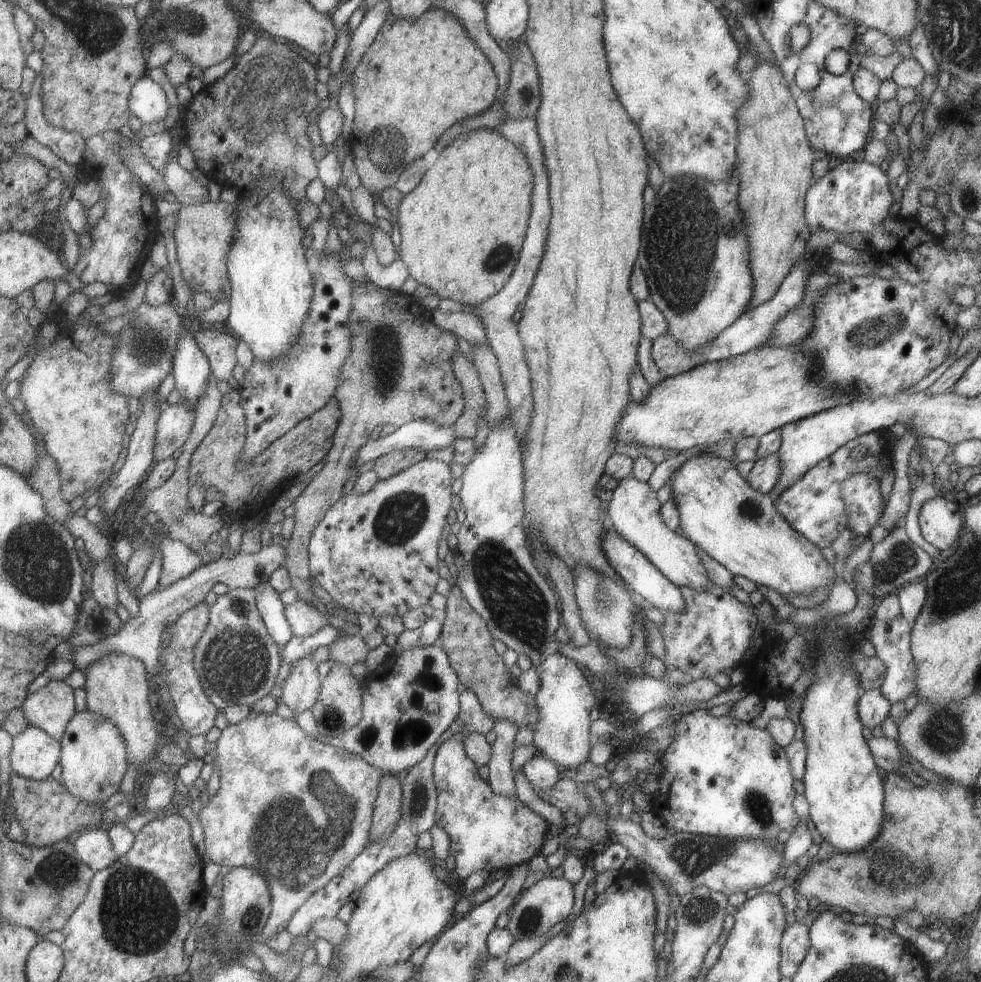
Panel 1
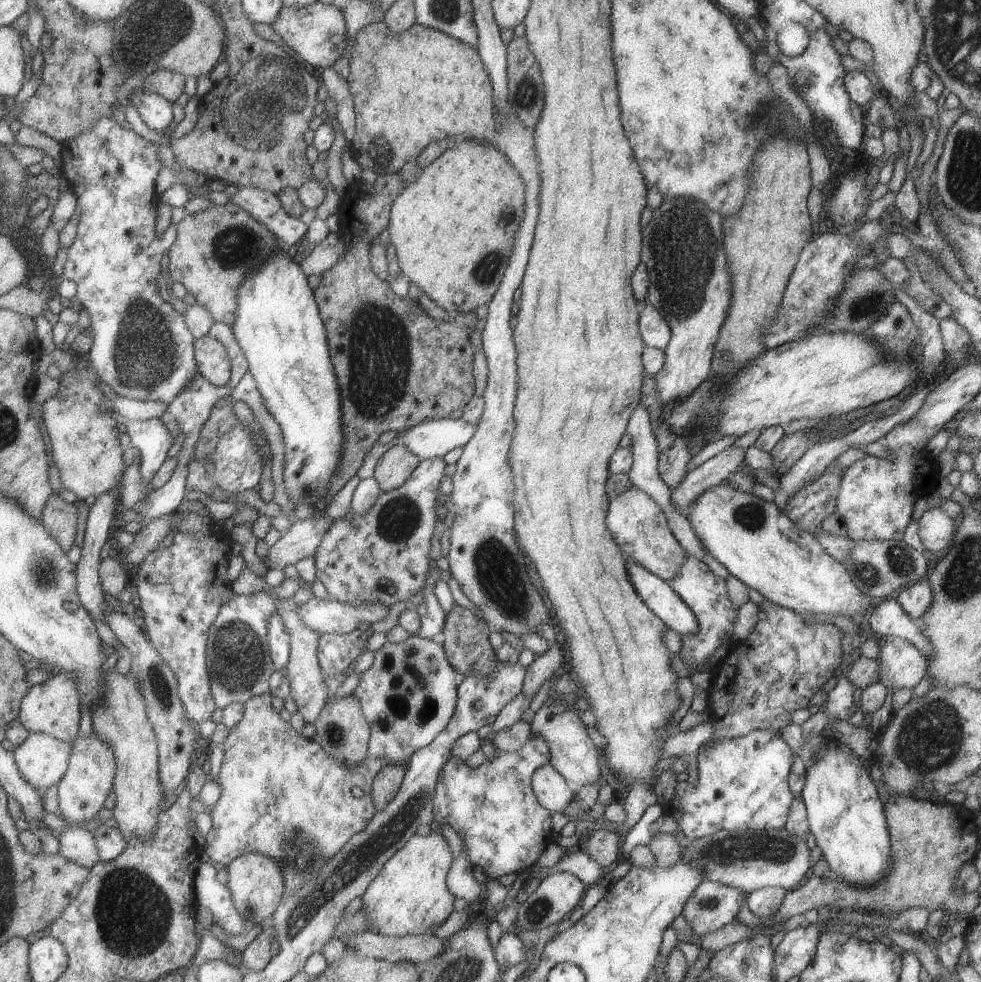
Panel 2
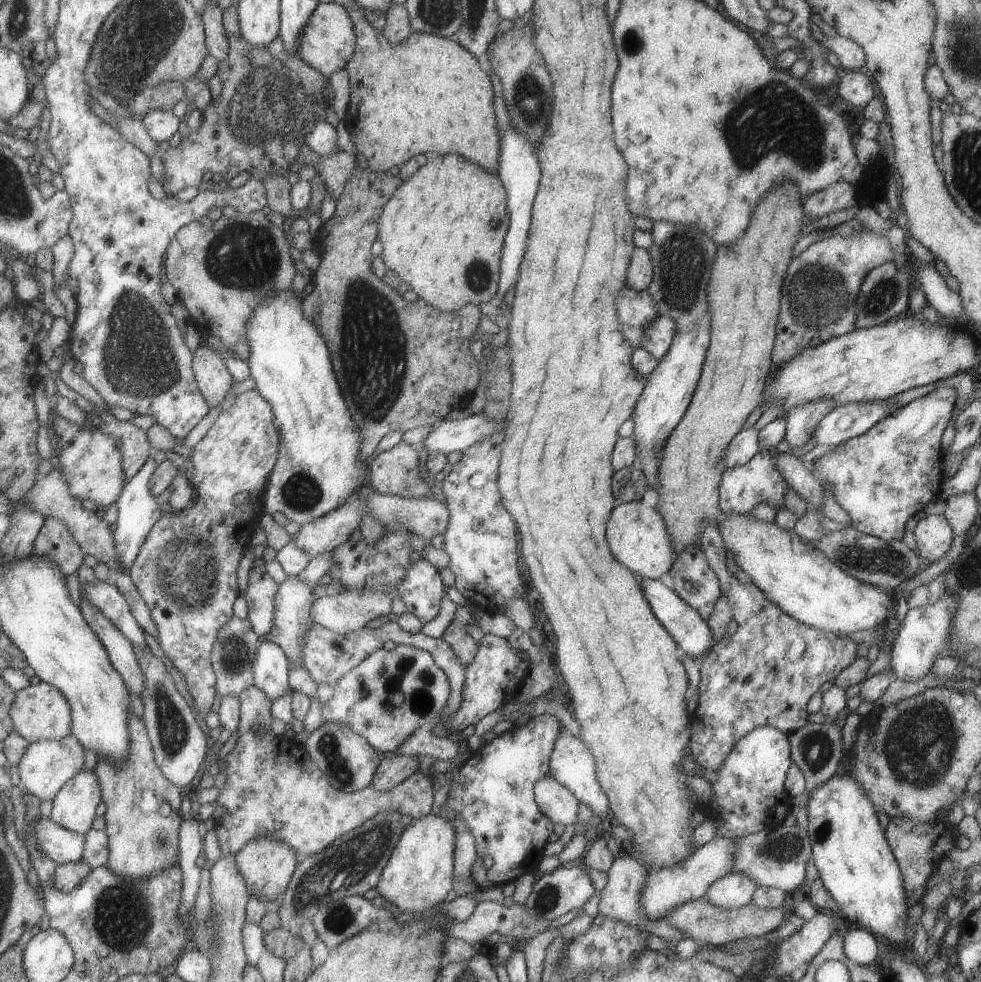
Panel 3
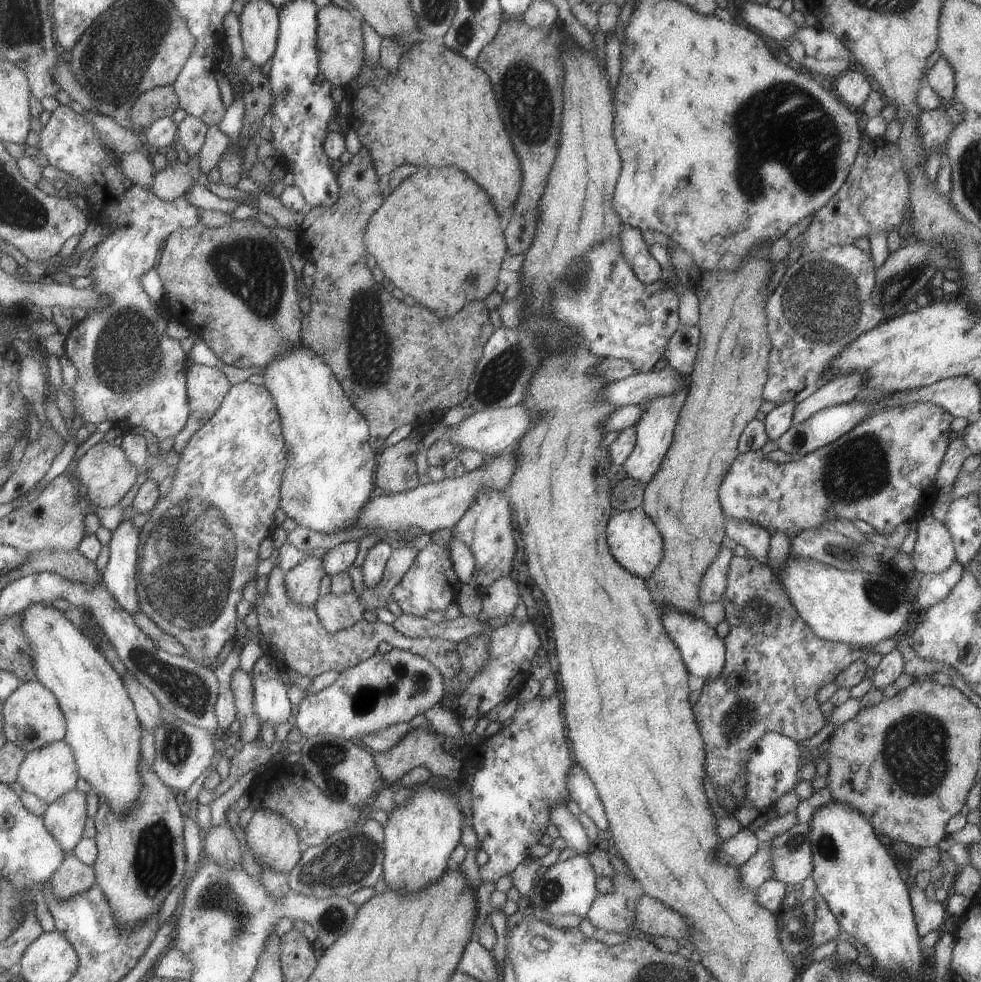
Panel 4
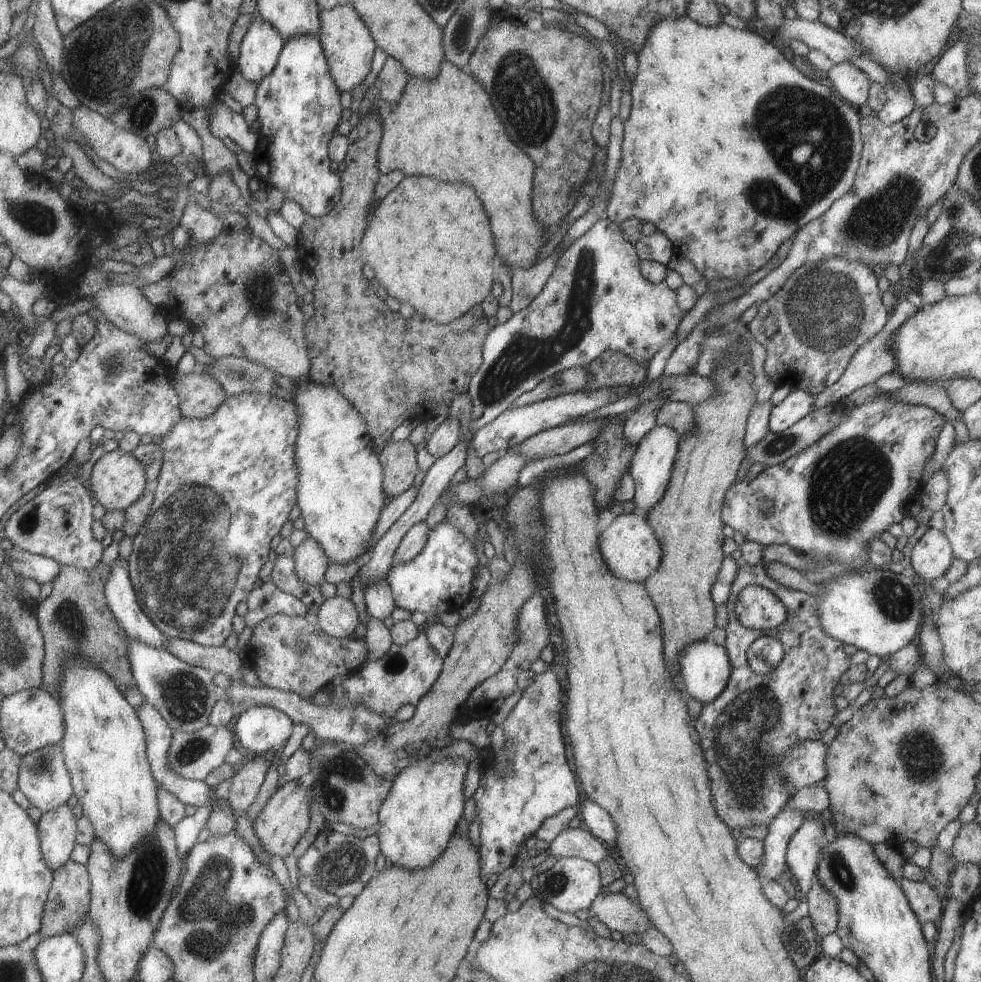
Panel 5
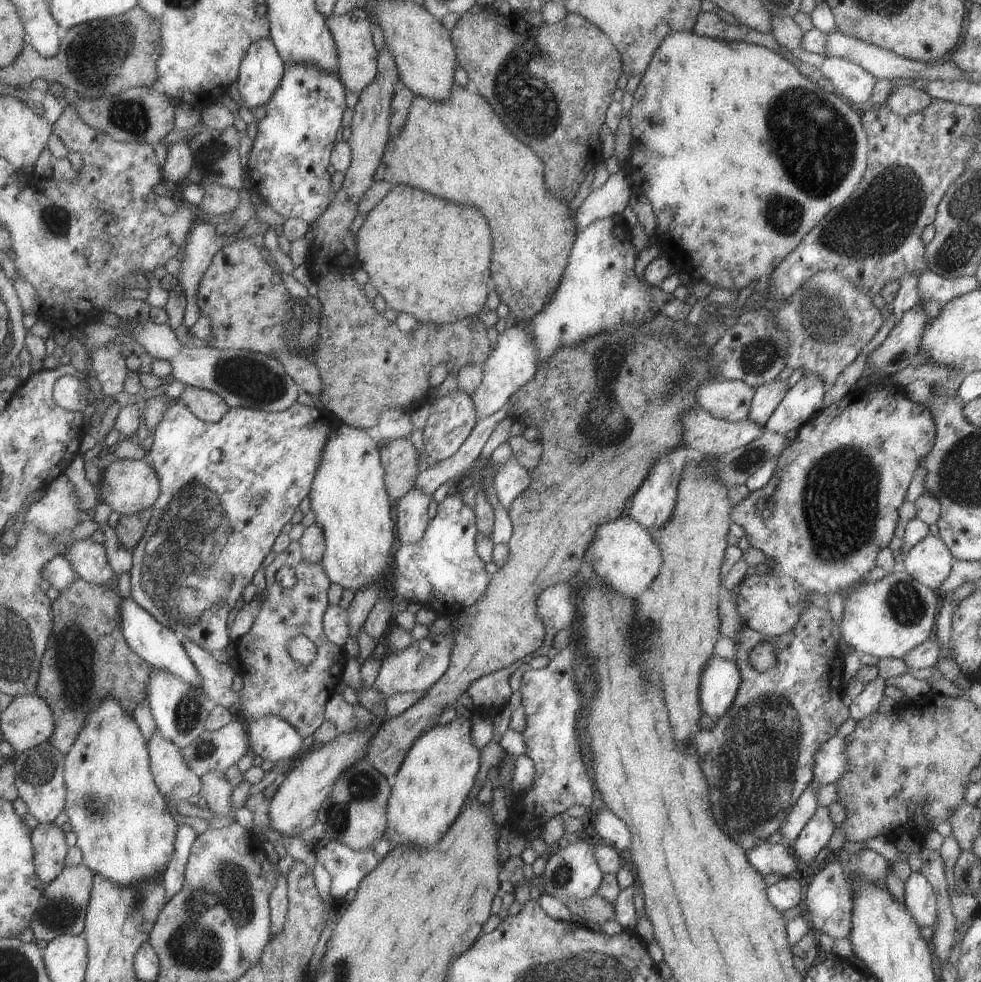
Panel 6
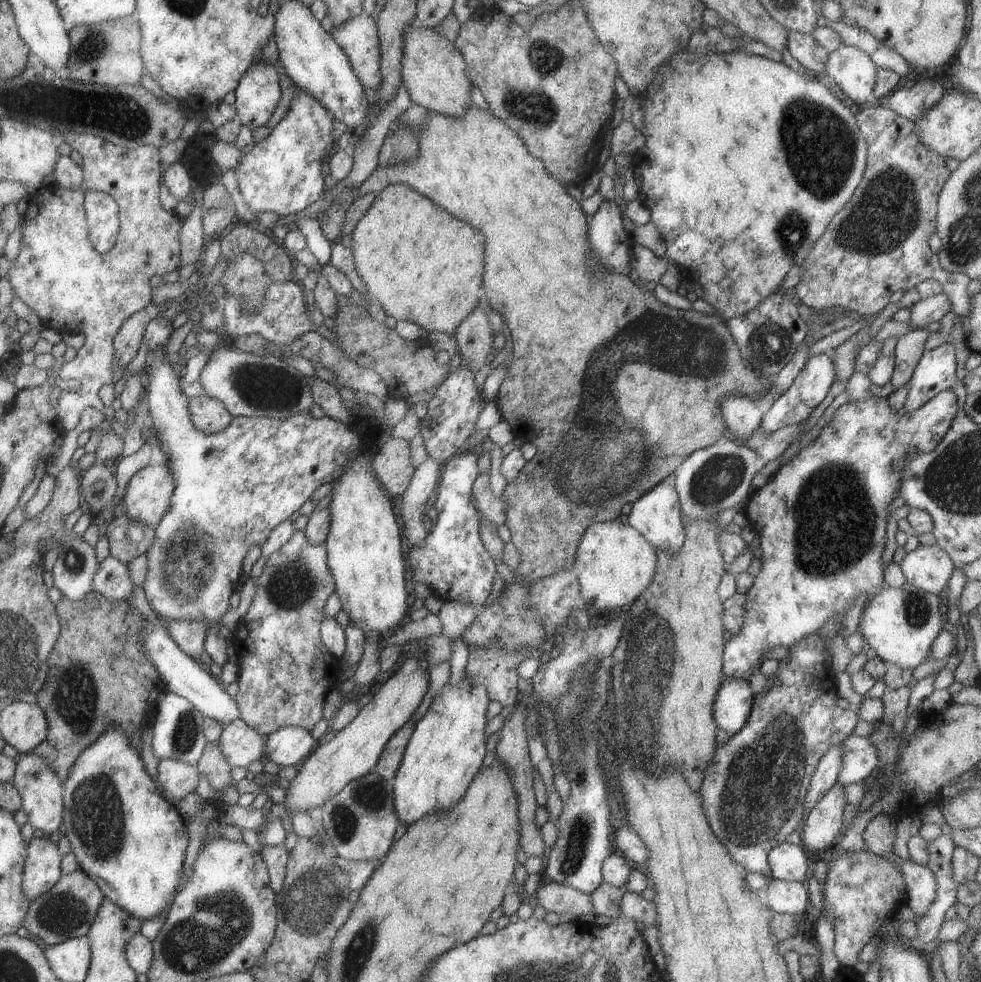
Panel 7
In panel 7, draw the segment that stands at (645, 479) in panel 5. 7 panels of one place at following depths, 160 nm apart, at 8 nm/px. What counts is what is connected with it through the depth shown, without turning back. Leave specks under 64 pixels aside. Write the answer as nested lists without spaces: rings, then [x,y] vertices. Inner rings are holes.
[[[674,472],[663,477],[654,484],[645,494],[632,502],[628,514],[628,524],[643,535],[655,549],[663,551],[678,551],[683,544],[683,518],[680,514],[678,494],[673,488]]]

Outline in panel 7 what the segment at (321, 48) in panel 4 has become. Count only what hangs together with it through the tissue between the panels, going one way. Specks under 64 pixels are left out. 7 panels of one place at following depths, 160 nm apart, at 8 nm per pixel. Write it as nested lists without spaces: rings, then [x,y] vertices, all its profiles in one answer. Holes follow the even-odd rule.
[[[361,13],[335,25],[329,34],[343,49],[361,86],[375,90],[381,78],[376,19]]]

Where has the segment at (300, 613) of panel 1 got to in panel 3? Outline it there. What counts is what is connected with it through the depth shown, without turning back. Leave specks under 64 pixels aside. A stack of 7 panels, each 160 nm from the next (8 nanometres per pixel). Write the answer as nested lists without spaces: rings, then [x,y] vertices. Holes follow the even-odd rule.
[[[345,591],[315,599],[310,615],[319,626],[345,635],[377,616],[389,614],[391,600],[388,591]]]

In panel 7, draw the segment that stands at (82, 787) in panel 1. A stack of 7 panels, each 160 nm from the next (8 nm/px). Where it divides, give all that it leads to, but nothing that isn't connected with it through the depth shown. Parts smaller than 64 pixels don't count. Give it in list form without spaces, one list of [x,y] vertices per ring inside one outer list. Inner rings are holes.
[[[35,833],[27,843],[22,872],[21,888],[24,897],[30,902],[46,893],[58,880],[61,874],[59,852],[55,837]]]

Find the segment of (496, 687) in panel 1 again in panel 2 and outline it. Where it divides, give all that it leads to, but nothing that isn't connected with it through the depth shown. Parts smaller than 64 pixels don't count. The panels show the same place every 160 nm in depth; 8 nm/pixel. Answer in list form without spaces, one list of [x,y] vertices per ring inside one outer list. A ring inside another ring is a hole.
[[[454,603],[453,608],[446,614],[442,628],[444,634],[442,647],[449,664],[465,677],[467,675],[481,675],[491,678],[498,666],[498,660],[487,640],[490,631],[492,629],[483,619],[477,618],[475,613],[466,607],[460,607]]]

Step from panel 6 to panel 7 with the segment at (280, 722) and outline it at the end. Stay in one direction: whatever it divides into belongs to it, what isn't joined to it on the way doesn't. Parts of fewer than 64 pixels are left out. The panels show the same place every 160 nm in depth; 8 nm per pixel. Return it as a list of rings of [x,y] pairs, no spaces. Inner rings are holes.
[[[291,725],[282,726],[266,736],[263,758],[280,768],[289,764],[299,766],[317,744],[310,731]]]

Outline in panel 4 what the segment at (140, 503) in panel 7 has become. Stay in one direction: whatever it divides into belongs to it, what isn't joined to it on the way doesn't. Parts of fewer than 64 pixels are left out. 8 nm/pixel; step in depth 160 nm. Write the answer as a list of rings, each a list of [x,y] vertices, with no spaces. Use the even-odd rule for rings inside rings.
[[[101,441],[88,448],[80,456],[74,470],[77,486],[87,494],[88,499],[97,507],[110,507],[119,502],[128,488],[131,488],[131,485],[135,482],[135,477],[139,473],[137,468],[127,462],[121,447]]]

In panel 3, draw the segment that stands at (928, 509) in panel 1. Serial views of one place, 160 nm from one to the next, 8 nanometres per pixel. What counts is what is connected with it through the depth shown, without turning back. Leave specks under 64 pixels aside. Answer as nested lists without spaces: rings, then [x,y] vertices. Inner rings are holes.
[[[920,515],[911,527],[916,540],[915,552],[924,564],[939,560],[949,550],[953,533],[943,515]]]

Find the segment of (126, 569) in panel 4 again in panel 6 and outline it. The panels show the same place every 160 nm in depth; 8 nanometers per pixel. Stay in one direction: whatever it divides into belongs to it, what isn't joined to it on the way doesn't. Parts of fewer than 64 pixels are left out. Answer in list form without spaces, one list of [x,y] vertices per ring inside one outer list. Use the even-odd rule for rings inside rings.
[[[130,597],[122,598],[119,602],[119,615],[121,616],[121,631],[128,648],[135,652],[139,659],[147,662],[157,670],[163,670],[171,676],[177,676],[177,680],[183,680],[183,684],[191,684],[193,688],[202,690],[201,676],[187,657],[181,646],[180,637],[169,628],[162,626],[154,620],[143,608],[140,608]]]

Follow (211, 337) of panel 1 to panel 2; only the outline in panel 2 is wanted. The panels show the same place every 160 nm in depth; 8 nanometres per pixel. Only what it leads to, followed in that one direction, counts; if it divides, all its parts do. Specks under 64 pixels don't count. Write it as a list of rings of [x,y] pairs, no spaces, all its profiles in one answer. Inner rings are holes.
[[[207,335],[194,339],[194,359],[205,380],[216,387],[227,384],[230,365],[221,342]]]

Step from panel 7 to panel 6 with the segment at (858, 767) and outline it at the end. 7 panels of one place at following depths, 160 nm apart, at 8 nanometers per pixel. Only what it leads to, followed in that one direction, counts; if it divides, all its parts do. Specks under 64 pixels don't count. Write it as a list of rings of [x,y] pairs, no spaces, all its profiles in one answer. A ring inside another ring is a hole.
[[[835,735],[821,744],[819,752],[815,752],[812,780],[819,784],[835,783],[835,780],[839,780],[845,774],[845,768],[845,740]]]

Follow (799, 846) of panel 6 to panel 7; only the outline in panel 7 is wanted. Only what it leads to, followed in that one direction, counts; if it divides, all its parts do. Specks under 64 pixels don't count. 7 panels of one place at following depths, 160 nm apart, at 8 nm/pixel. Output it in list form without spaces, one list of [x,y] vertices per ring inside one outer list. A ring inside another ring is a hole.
[[[833,783],[807,814],[801,830],[801,846],[805,850],[817,852],[821,848],[825,849],[837,836],[844,822],[842,808],[847,804],[843,789],[841,783]]]

